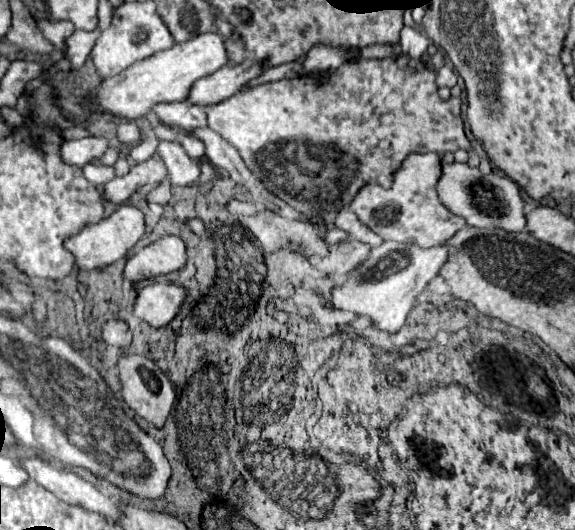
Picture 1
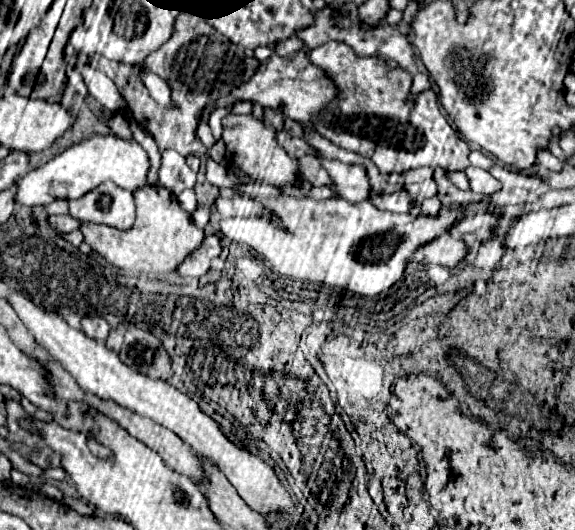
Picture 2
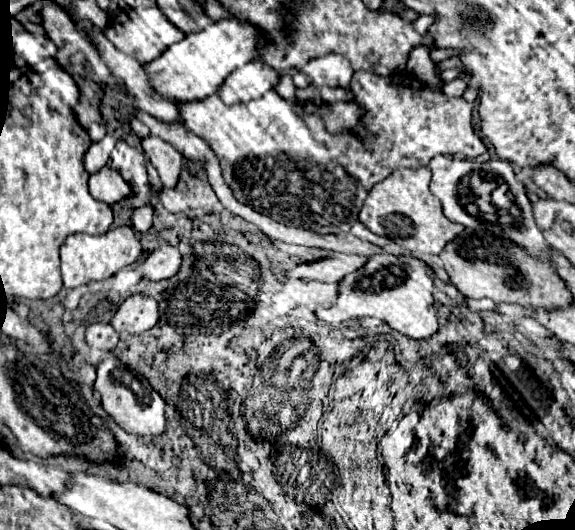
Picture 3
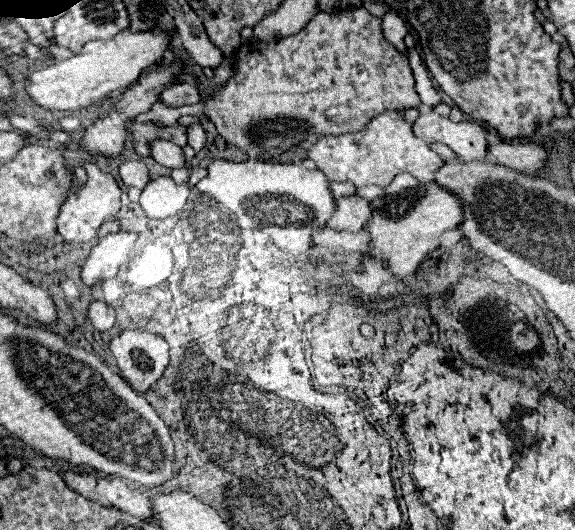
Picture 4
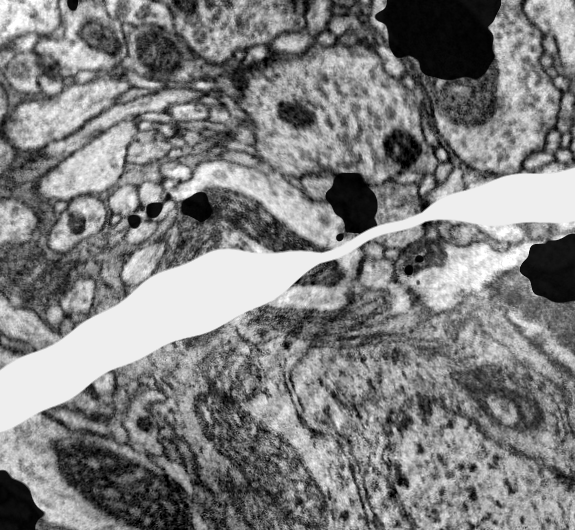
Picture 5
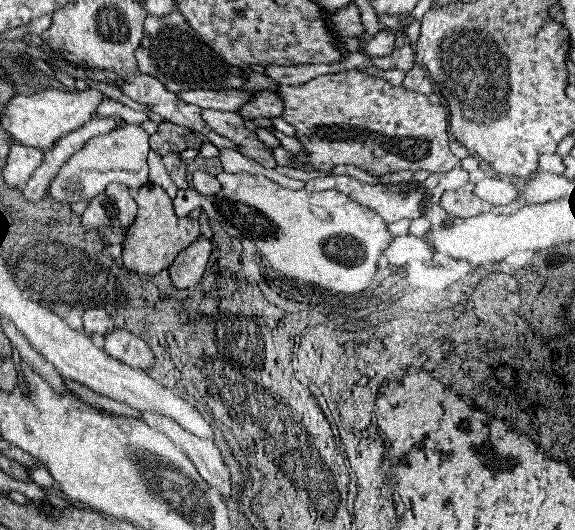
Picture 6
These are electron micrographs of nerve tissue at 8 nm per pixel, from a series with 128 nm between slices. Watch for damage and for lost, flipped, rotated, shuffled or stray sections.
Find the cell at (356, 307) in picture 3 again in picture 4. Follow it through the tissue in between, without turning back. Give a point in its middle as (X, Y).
(407, 223)

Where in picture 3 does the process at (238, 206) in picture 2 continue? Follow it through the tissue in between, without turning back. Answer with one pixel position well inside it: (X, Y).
(169, 163)

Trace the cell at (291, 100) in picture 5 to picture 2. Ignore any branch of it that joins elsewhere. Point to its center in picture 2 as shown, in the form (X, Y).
(372, 116)

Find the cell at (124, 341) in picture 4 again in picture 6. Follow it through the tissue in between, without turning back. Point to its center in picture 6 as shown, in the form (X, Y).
(205, 455)

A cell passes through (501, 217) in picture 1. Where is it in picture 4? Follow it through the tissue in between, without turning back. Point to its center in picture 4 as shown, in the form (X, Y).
(468, 139)

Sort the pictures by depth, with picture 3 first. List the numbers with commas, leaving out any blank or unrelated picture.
3, 1, 4, 5, 6, 2

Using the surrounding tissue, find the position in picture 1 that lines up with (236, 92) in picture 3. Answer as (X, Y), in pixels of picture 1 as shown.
(240, 82)

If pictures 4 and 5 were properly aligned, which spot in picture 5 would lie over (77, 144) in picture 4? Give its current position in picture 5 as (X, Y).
(68, 177)

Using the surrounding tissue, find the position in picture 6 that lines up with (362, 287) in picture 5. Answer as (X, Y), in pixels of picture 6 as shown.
(369, 267)

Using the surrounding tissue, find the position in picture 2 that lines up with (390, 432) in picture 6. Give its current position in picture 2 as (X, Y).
(410, 433)

